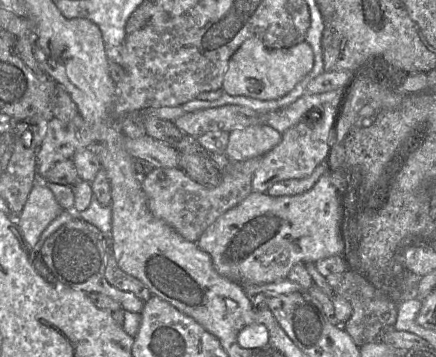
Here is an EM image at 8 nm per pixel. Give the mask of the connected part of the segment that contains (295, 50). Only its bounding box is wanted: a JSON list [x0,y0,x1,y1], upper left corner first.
[222,38,314,100]

